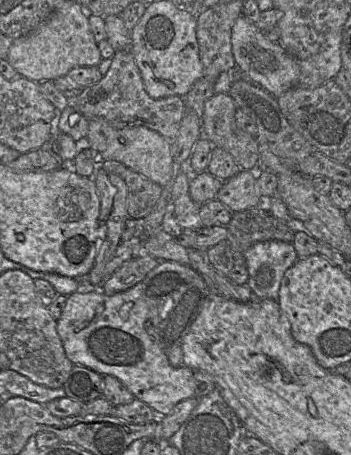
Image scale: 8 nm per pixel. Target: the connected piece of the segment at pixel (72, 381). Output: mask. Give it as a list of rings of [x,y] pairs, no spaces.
[[[74,365],[63,389],[66,397],[86,403],[103,397],[103,376],[90,368]]]

